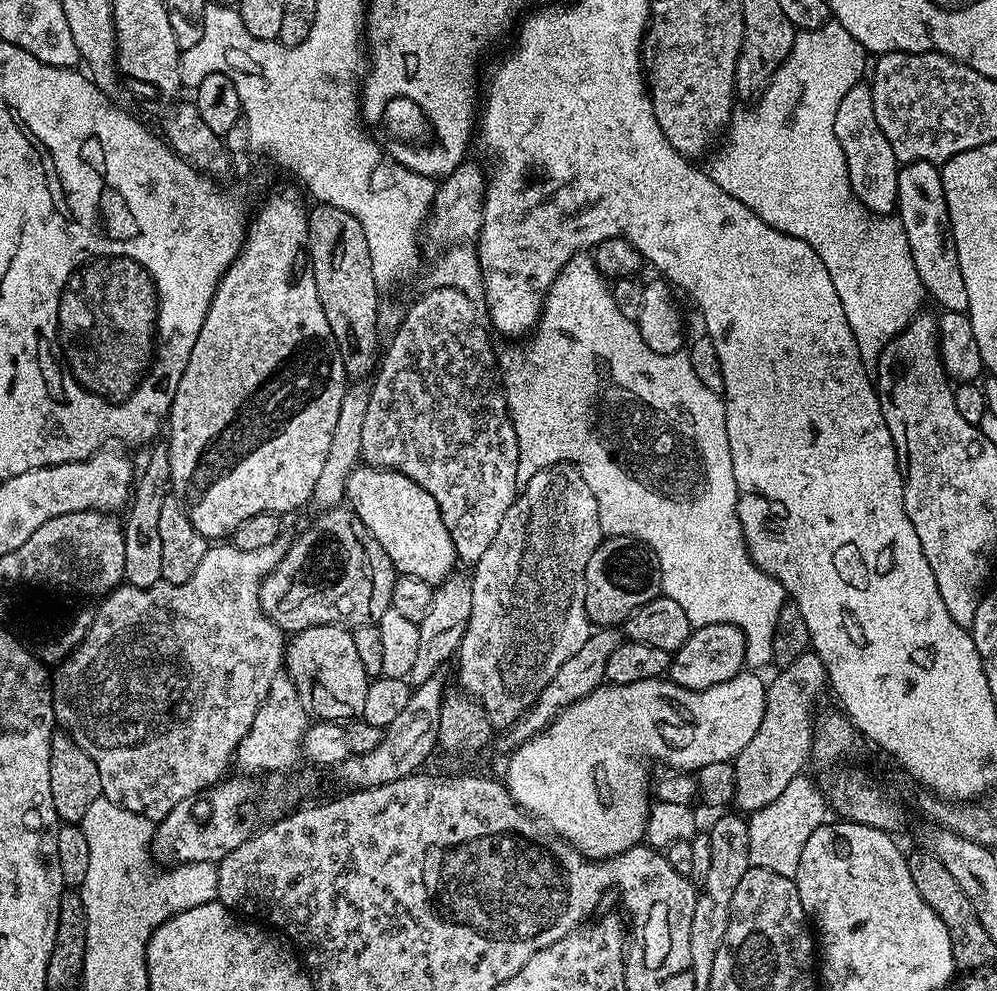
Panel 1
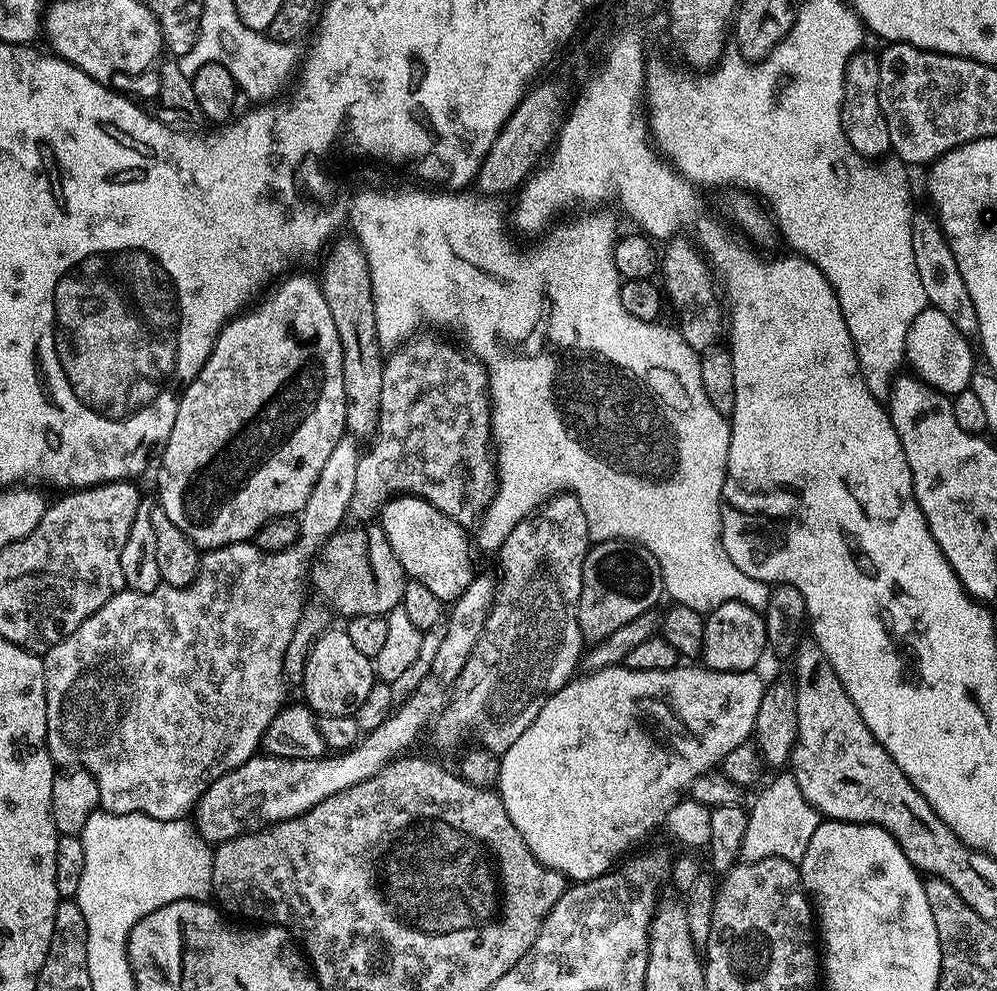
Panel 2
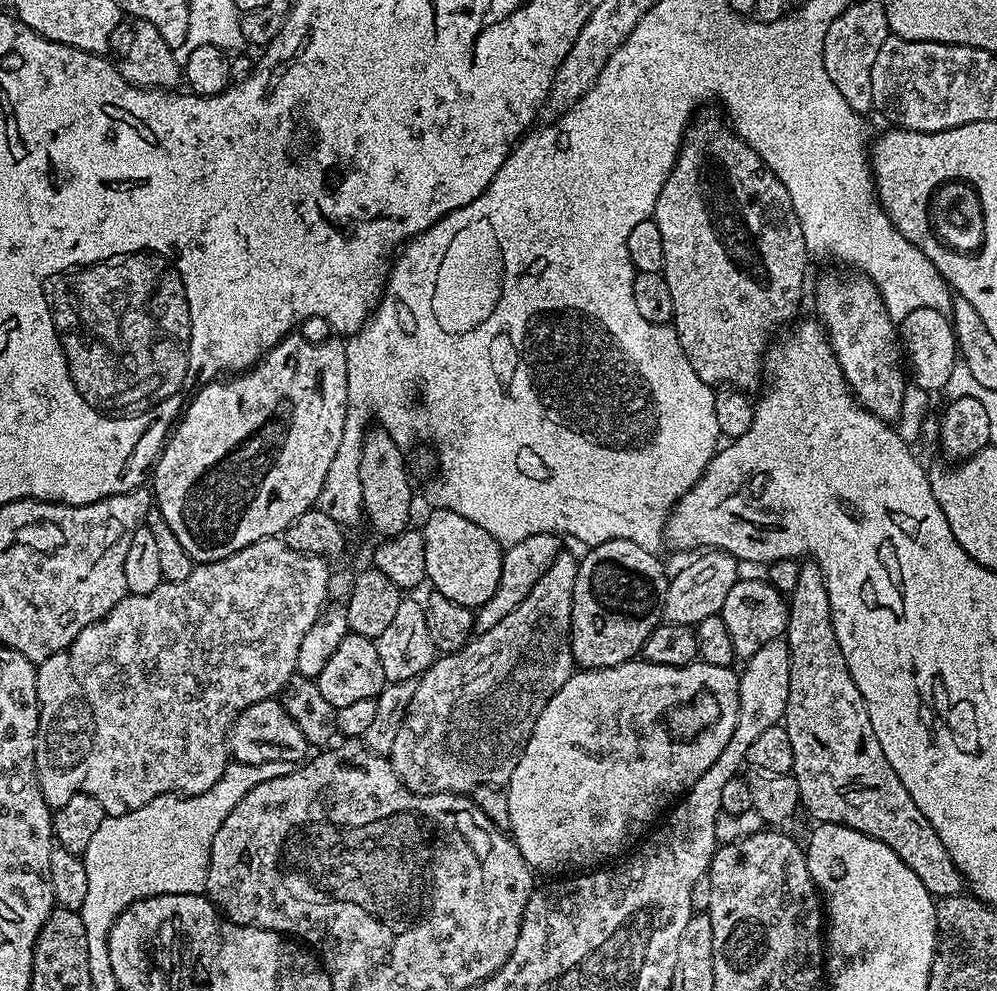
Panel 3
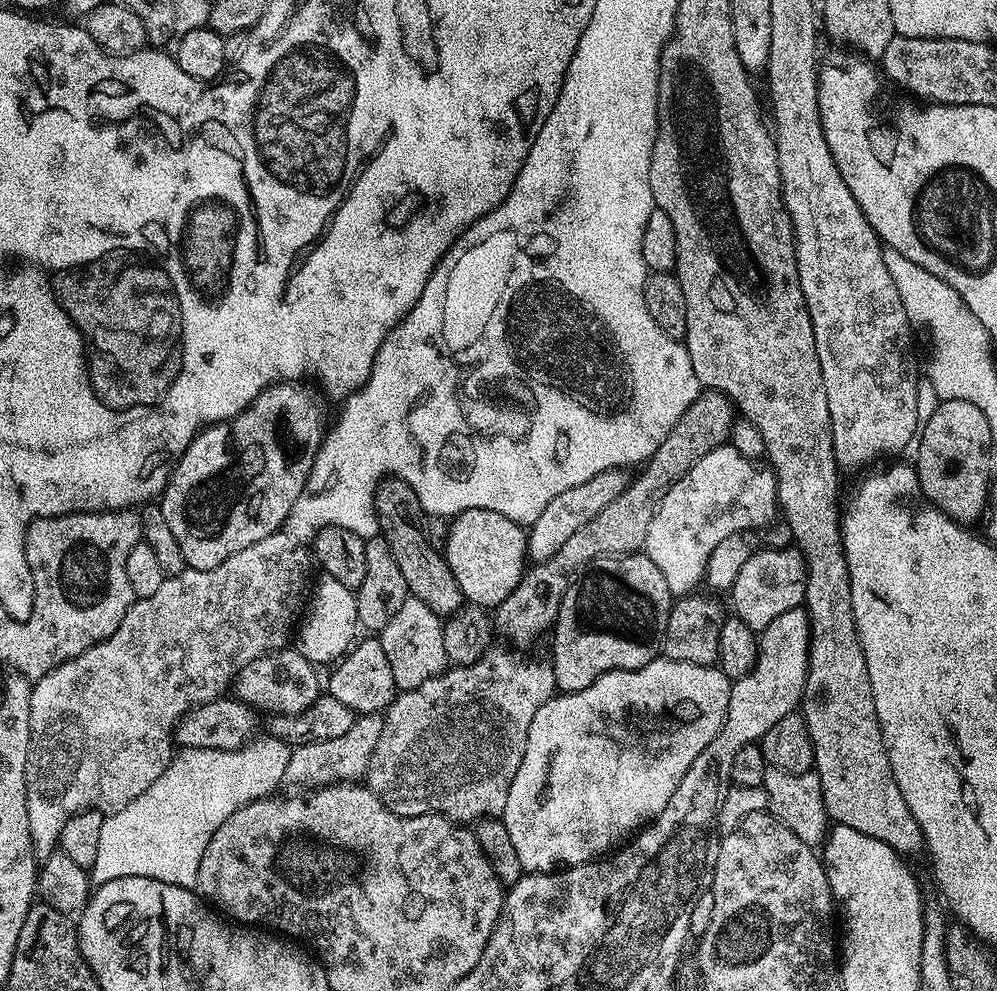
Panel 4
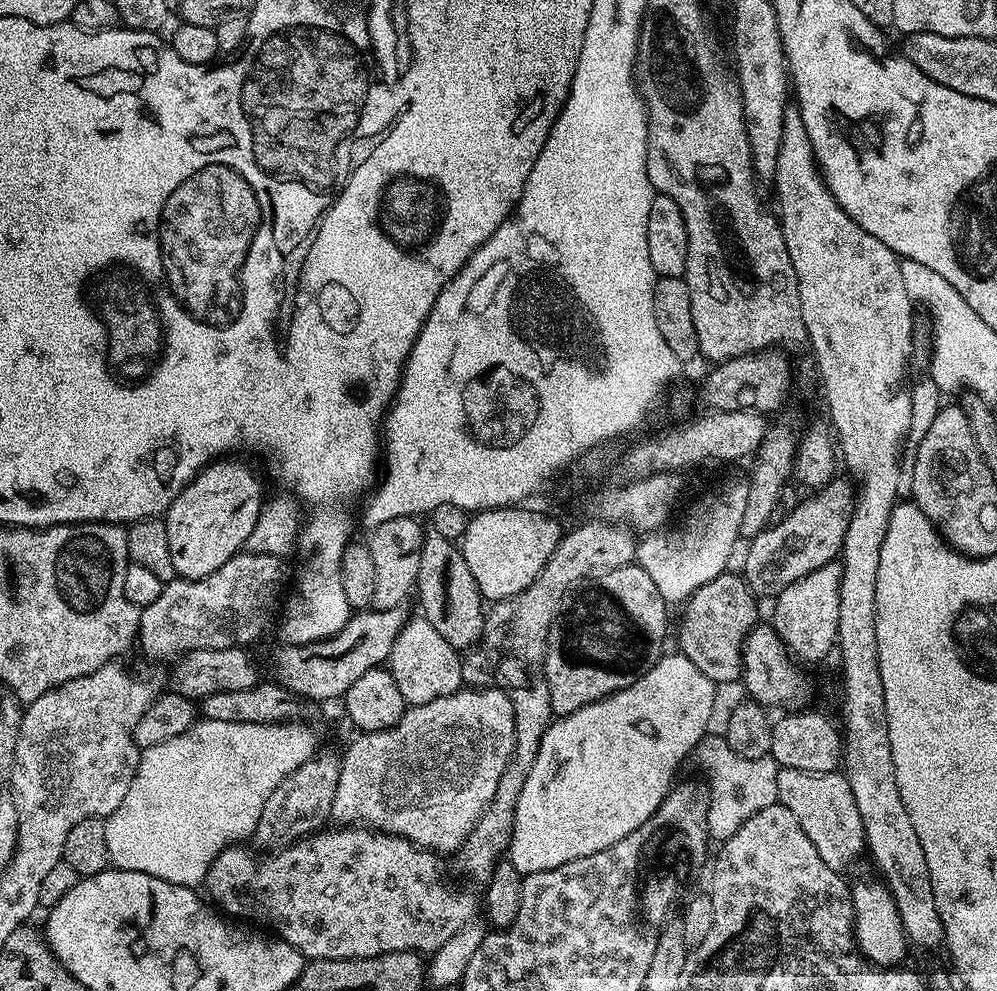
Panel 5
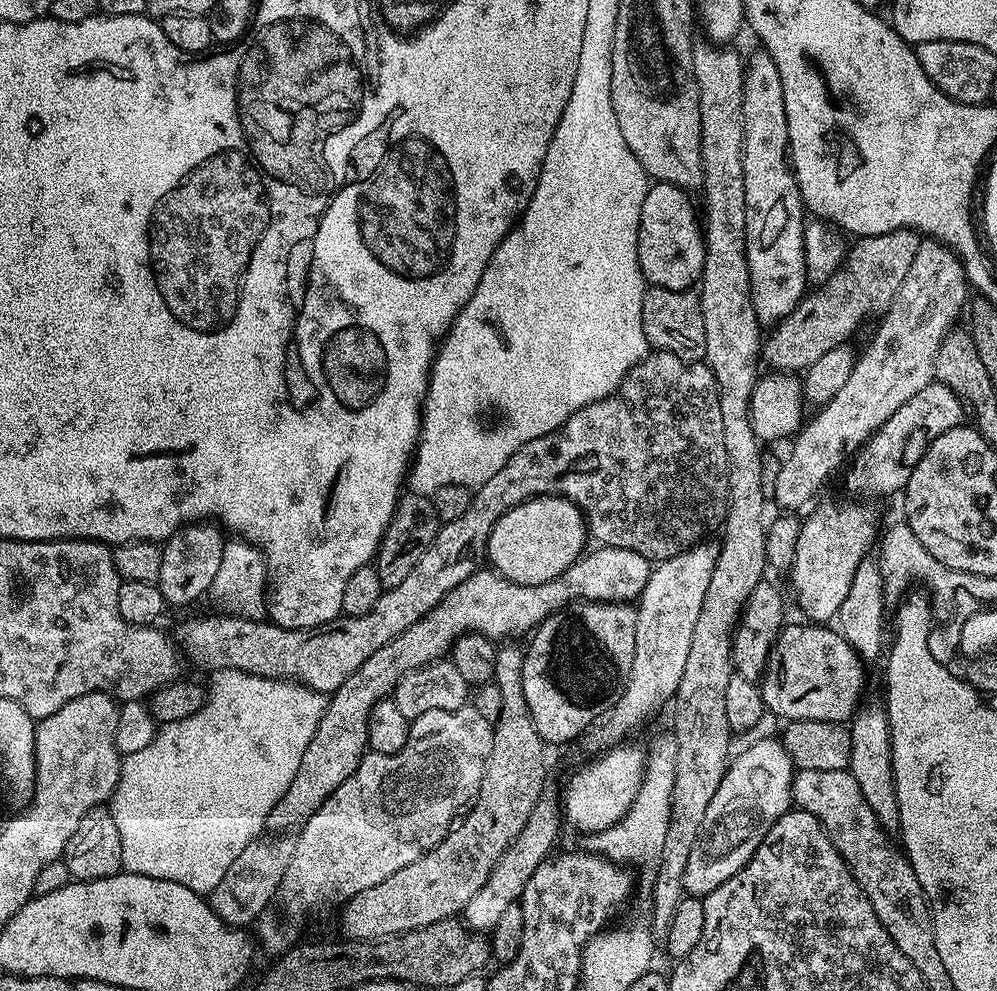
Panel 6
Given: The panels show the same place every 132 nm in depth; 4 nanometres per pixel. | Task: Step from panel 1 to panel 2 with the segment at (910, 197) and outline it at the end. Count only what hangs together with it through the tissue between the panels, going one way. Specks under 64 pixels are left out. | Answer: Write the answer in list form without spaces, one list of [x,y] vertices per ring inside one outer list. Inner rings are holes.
[[[920,211],[913,215],[914,266],[918,266],[918,278],[922,278],[922,290],[926,290],[929,305],[948,315],[950,321],[954,322],[964,336],[972,338],[980,331],[978,314],[974,310],[970,290],[966,290],[962,270],[958,270],[954,250],[950,250],[949,237],[944,237],[942,229],[944,228],[935,215],[927,216],[926,213]]]

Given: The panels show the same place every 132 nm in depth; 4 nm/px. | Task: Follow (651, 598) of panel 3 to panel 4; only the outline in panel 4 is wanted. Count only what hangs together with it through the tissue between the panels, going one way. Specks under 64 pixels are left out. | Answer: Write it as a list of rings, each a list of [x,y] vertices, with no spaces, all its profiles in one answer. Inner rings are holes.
[[[646,555],[597,556],[588,570],[585,576],[577,575],[569,583],[556,615],[554,631],[551,633],[550,663],[557,689],[561,693],[586,690],[586,686],[590,686],[602,674],[613,670],[638,670],[651,660],[657,659],[662,652],[668,611],[674,603],[672,591],[666,586],[666,578],[662,578],[662,570],[658,570],[658,566],[654,566],[654,562],[650,562]]]

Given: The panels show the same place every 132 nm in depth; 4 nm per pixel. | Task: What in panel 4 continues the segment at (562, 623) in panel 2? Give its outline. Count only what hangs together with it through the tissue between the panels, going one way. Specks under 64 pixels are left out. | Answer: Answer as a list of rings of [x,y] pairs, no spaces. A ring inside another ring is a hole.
[[[489,647],[478,662],[449,667],[412,692],[400,692],[383,713],[382,734],[368,762],[366,787],[394,814],[439,812],[457,822],[476,822],[503,813],[510,782],[514,782],[522,754],[526,754],[530,722],[534,722],[538,706],[553,699],[558,689],[547,659],[519,660],[514,653],[496,647]]]

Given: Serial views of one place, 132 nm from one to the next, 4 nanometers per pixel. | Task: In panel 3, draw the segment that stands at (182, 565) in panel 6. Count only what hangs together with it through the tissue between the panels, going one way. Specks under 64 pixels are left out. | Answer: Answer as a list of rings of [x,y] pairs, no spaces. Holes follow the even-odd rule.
[[[289,334],[283,340],[264,353],[251,369],[231,378],[217,378],[211,384],[205,384],[191,397],[190,403],[183,409],[174,431],[169,435],[160,459],[154,465],[150,476],[150,488],[154,493],[155,507],[162,514],[166,526],[174,530],[174,538],[182,542],[182,550],[190,554],[196,564],[209,564],[215,560],[224,560],[230,554],[242,550],[259,540],[279,537],[294,522],[294,518],[309,511],[319,501],[320,491],[326,482],[330,462],[338,454],[342,442],[342,430],[346,426],[348,409],[348,353],[345,345],[336,340],[324,340],[321,344],[311,344],[304,336]]]

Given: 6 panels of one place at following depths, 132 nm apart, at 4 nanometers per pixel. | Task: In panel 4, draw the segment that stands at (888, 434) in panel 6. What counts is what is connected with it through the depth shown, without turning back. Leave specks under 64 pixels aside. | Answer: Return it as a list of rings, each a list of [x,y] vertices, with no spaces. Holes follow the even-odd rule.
[[[795,547],[768,548],[757,550],[742,566],[738,578],[734,578],[734,586],[730,589],[732,596],[732,608],[735,619],[741,620],[753,632],[763,632],[778,614],[786,614],[786,610],[794,610],[804,603],[804,591],[806,590],[806,578],[808,570],[804,566],[804,557]]]

